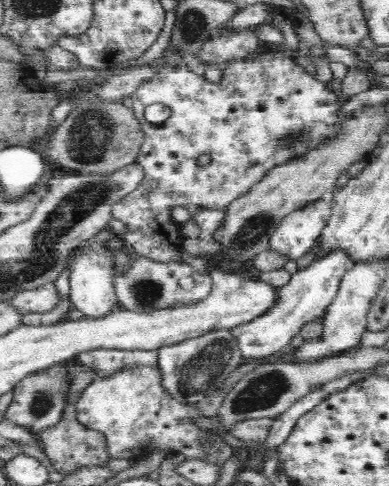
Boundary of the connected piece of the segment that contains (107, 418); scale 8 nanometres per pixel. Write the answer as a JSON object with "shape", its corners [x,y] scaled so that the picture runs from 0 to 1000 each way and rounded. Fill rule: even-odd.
{"shape":[[[334,751],[321,753],[316,759],[293,763],[280,776],[254,778],[247,776],[239,780],[239,788],[229,792],[229,796],[213,800],[213,809],[203,813],[203,825],[195,829],[198,842],[198,860],[201,866],[213,872],[221,881],[239,883],[244,887],[265,891],[272,899],[272,918],[275,928],[283,932],[283,938],[290,944],[344,944],[344,949],[357,951],[362,944],[373,944],[380,936],[386,938],[388,932],[398,932],[398,928],[414,928],[416,924],[434,924],[437,930],[458,930],[470,932],[470,940],[478,944],[535,944],[537,953],[555,953],[558,957],[578,953],[596,934],[604,934],[607,926],[599,926],[589,914],[573,905],[571,899],[542,893],[532,889],[532,885],[522,885],[527,866],[517,862],[517,854],[512,854],[512,846],[506,844],[504,831],[483,831],[481,827],[465,827],[452,823],[450,819],[434,815],[429,802],[419,798],[419,774],[414,774],[414,765],[409,765],[406,751]],[[540,899],[540,918],[532,914],[522,914],[522,903],[532,903]]]}

